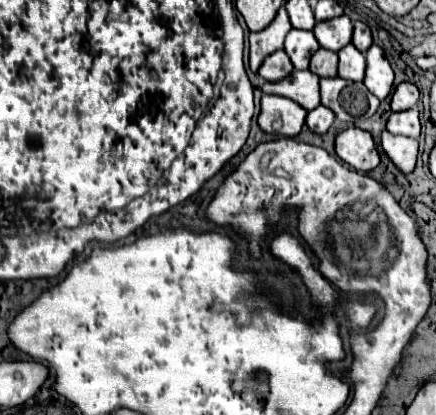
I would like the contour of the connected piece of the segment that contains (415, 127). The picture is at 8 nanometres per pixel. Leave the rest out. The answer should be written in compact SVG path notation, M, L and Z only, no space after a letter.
M410 108L410 110L404 110L404 112L392 112L390 118L388 118L388 122L386 122L386 130L390 134L418 138L420 136L418 110L416 108Z

